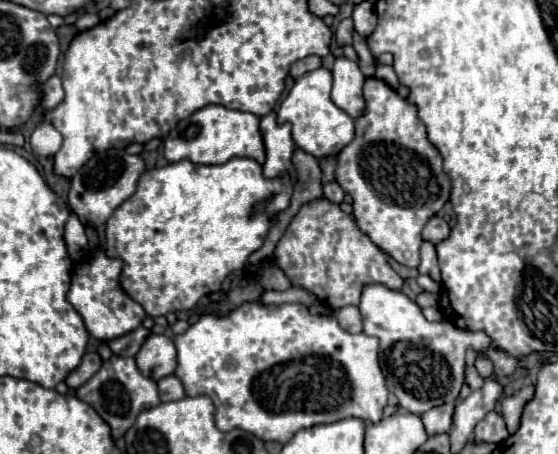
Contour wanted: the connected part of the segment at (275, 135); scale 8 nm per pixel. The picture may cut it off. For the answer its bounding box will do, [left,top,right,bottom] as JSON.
[261,112,295,176]

